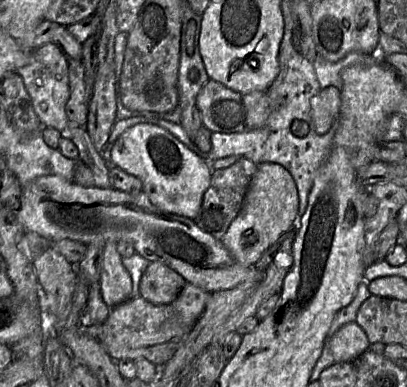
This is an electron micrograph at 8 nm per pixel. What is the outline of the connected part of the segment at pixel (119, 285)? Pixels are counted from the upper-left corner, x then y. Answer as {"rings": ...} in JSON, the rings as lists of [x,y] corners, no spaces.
{"rings":[[[107,242],[103,247],[101,270],[101,294],[109,308],[114,308],[130,299],[132,281],[117,250],[117,243]]]}

